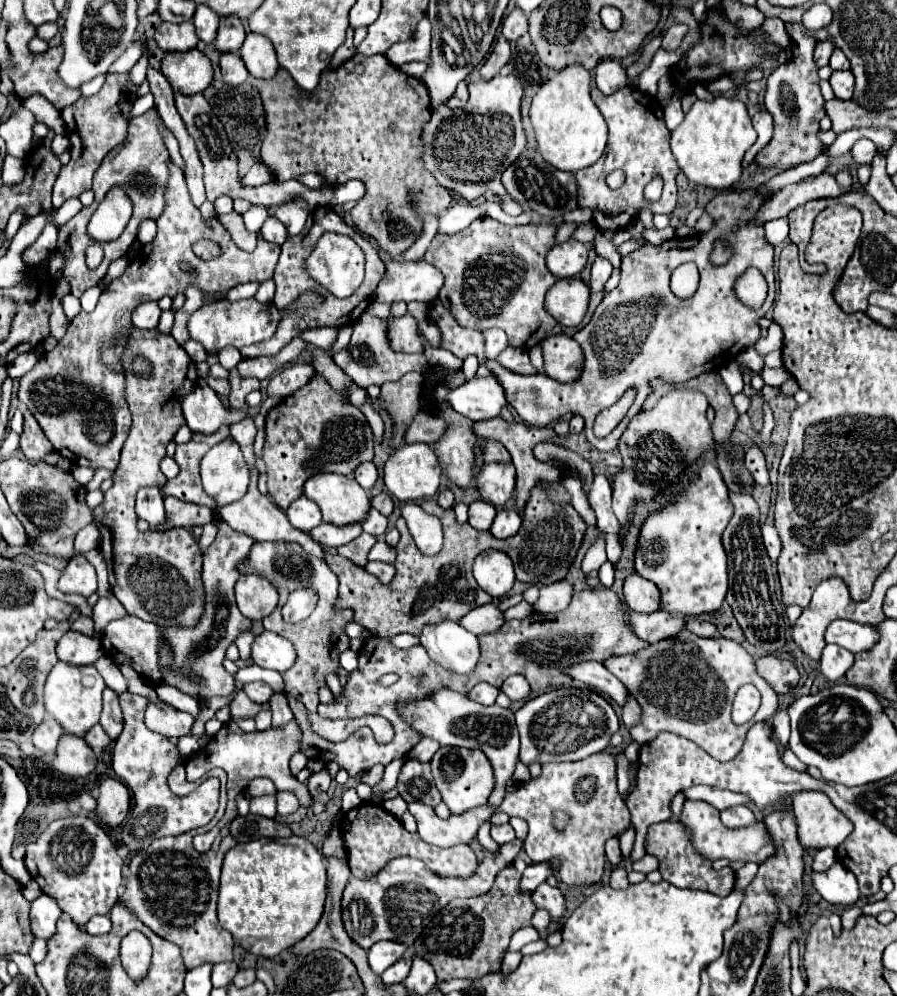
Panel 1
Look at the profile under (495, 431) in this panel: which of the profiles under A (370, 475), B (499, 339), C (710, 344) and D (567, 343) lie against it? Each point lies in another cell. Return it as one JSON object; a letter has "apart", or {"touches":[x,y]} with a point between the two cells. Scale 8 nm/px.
{"A":"apart","B":"apart","C":{"touches":[533,425]},"D":"apart"}

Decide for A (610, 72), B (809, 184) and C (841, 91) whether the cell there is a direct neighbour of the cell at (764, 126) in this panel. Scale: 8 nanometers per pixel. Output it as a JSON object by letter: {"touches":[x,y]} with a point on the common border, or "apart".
{"A":"apart","B":"apart","C":"apart"}

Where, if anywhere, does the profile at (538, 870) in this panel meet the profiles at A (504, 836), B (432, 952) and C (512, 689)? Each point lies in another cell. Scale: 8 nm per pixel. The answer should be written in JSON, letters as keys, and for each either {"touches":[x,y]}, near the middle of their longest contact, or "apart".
{"A":"apart","B":{"touches":[519,887]},"C":"apart"}

